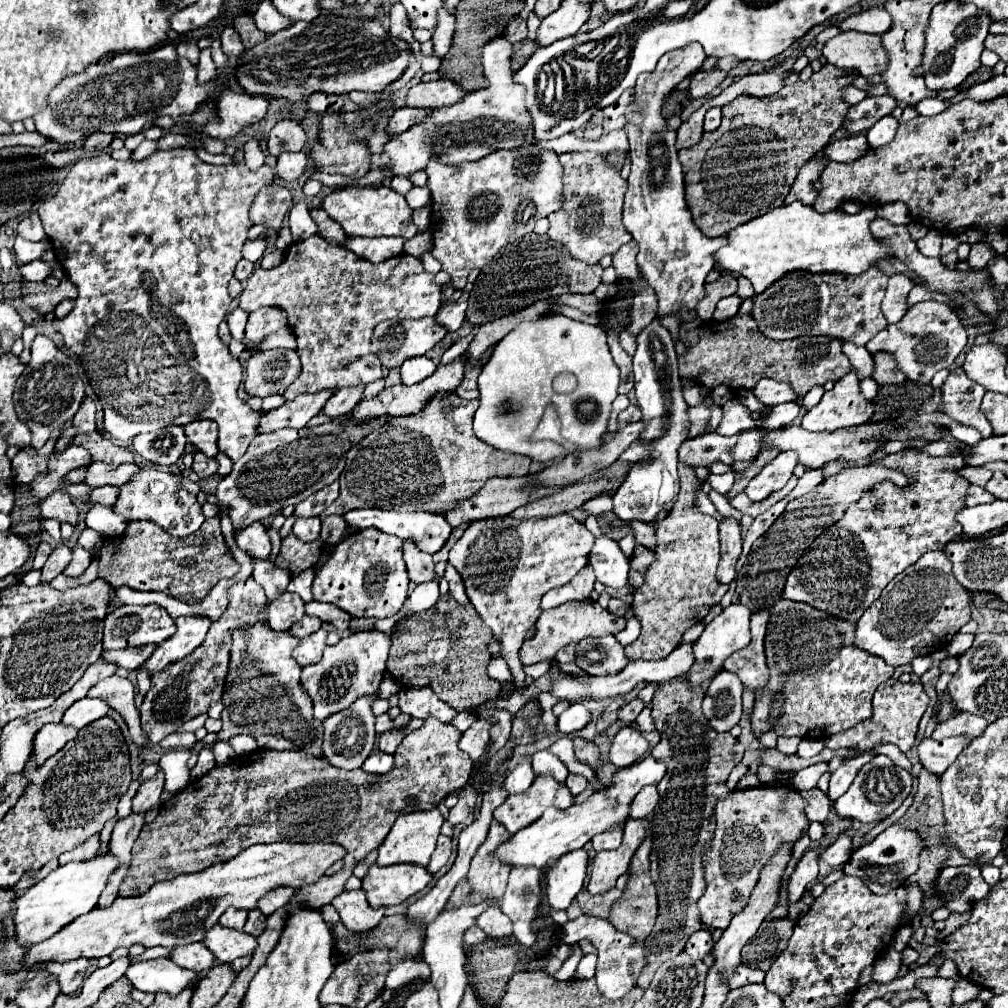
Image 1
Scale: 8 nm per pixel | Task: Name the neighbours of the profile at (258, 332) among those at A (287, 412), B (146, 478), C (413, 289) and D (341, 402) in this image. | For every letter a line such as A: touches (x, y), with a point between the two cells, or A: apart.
A: apart
B: apart
C: touches (276, 307)
D: apart

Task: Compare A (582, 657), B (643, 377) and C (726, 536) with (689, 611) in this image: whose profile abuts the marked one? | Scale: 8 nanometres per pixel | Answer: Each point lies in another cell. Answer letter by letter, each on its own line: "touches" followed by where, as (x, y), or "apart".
A: touches (625, 655)
B: touches (679, 488)
C: touches (719, 557)

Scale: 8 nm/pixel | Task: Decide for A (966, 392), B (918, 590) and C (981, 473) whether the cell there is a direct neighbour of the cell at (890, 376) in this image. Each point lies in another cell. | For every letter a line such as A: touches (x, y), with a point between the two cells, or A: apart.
A: apart
B: apart
C: apart

